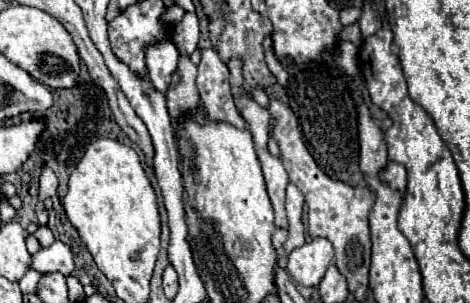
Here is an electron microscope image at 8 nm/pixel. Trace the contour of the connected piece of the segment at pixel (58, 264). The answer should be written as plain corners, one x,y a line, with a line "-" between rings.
55,241
51,247
45,247
45,249
41,249
41,251
37,251
33,255
31,267
41,271
41,273
59,271
63,275
69,275
75,269
73,251
71,251
71,247
67,243

